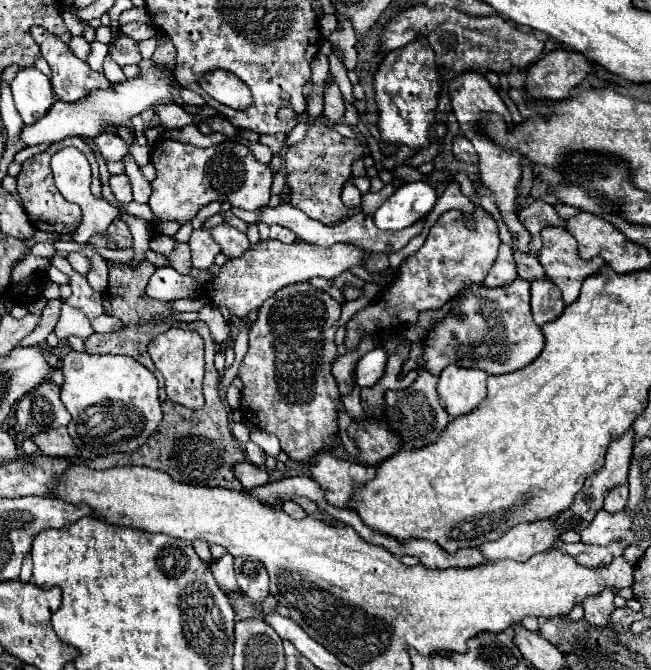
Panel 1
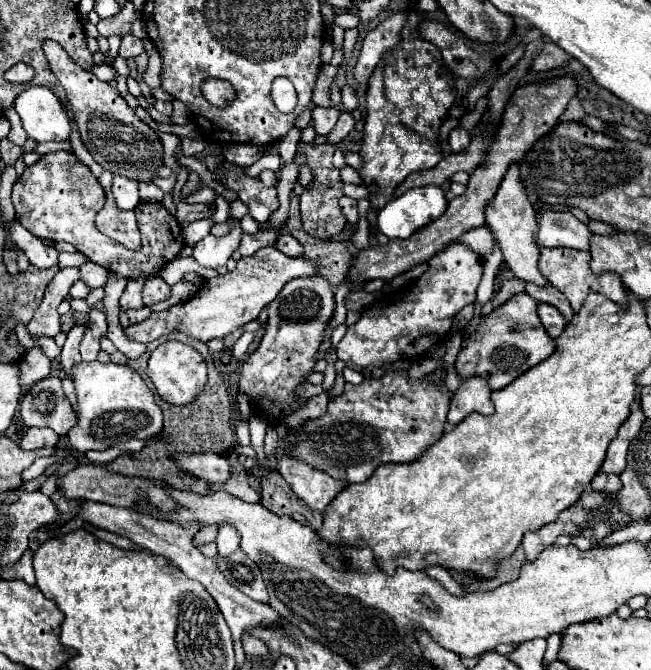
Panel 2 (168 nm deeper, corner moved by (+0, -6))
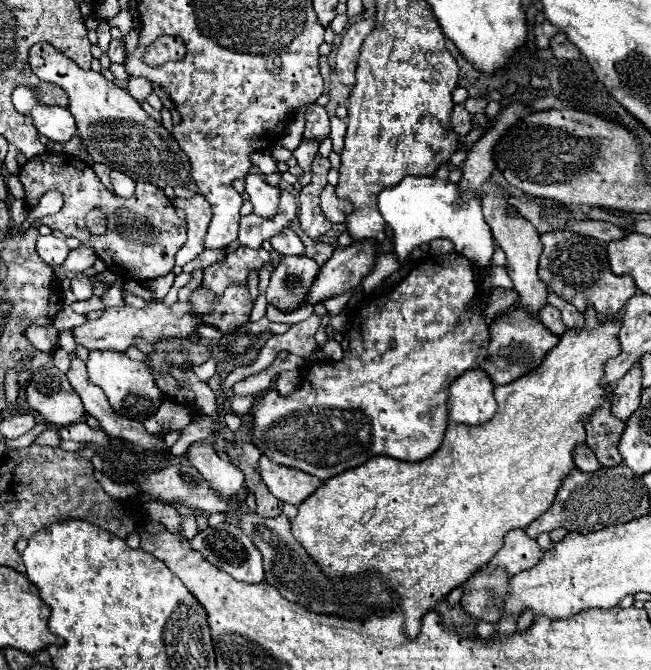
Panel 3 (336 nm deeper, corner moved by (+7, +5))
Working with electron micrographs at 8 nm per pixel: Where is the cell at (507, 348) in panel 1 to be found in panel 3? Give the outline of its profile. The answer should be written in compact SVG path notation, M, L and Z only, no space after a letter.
M515 308L511 314L499 316L491 326L491 340L489 340L489 358L483 362L483 370L491 374L491 380L495 386L499 384L511 384L523 374L537 368L537 364L543 362L543 358L549 354L551 348L557 346L559 336L549 332L537 316L525 314L523 308Z

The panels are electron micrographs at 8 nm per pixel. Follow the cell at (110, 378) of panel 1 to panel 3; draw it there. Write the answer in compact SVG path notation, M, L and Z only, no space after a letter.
M115 350L91 352L87 362L87 372L89 372L89 380L105 392L115 412L121 412L121 416L129 416L131 420L145 422L159 410L163 402L163 392L157 388L149 366L145 362L127 358L123 352L115 352Z

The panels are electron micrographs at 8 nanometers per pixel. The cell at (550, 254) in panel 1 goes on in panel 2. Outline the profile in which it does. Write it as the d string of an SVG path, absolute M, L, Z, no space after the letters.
M560 247L560 249L540 249L540 271L542 275L548 279L548 283L552 283L554 287L558 287L570 301L572 305L572 311L578 311L582 307L582 301L586 299L588 293L604 293L608 295L612 301L620 303L626 307L626 293L624 293L624 285L622 281L618 279L616 273L592 273L590 267L588 267L588 261L590 261L590 253L588 251L578 251L578 249L566 249L566 247Z

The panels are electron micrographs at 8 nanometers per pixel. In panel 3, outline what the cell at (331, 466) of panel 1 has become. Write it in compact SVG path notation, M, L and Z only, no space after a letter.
M267 456L259 458L257 472L261 474L261 480L275 498L295 506L301 504L307 496L311 496L321 484L321 480L317 480L315 476L309 476L305 472L293 472L291 468L281 468L279 464L271 464Z

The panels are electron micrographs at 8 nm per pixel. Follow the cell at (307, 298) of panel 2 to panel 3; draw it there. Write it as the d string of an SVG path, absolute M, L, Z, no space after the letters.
M283 256L271 272L267 300L281 300L283 310L295 310L307 296L319 266L307 256Z

